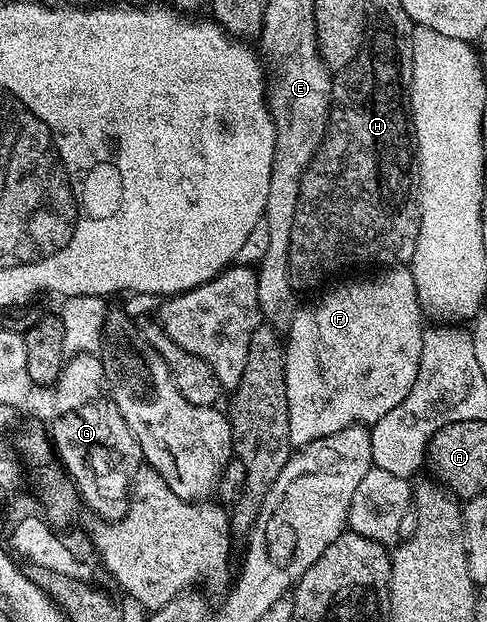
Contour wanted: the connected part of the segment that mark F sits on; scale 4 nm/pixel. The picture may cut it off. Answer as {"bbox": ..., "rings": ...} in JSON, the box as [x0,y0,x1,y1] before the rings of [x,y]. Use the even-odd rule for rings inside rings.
{"bbox":[283,266,425,447],"rings":[[[394,266],[374,274],[374,278],[345,282],[293,311],[283,342],[290,447],[306,446],[348,426],[379,421],[391,408],[403,404],[411,384],[415,384],[425,330],[412,269]]]}

